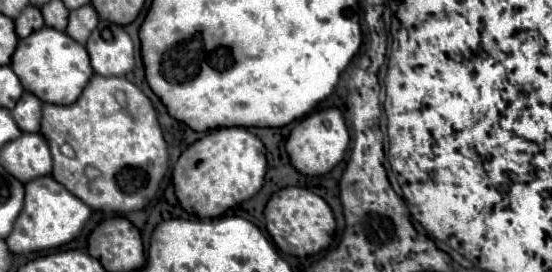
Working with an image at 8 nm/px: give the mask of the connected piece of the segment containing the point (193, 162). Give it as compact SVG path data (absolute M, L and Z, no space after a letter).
M232 126L208 132L190 144L174 164L172 182L182 208L196 218L216 218L228 208L252 198L264 184L266 148L248 128Z

